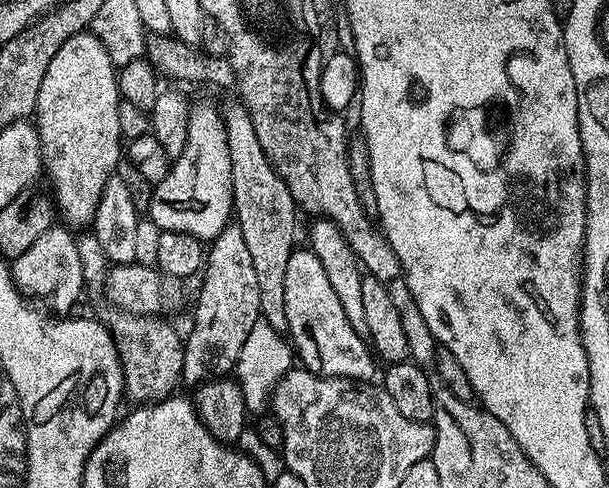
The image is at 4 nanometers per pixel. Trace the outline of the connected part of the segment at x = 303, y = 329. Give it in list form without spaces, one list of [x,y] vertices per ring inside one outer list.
[[[309,250],[299,251],[292,251],[289,266],[285,266],[286,333],[297,353],[298,363],[317,376],[356,382],[374,381],[376,357],[368,341],[359,336],[349,324],[349,318],[345,318],[345,310],[341,310],[341,298],[337,298],[333,285],[325,275],[321,258]]]

